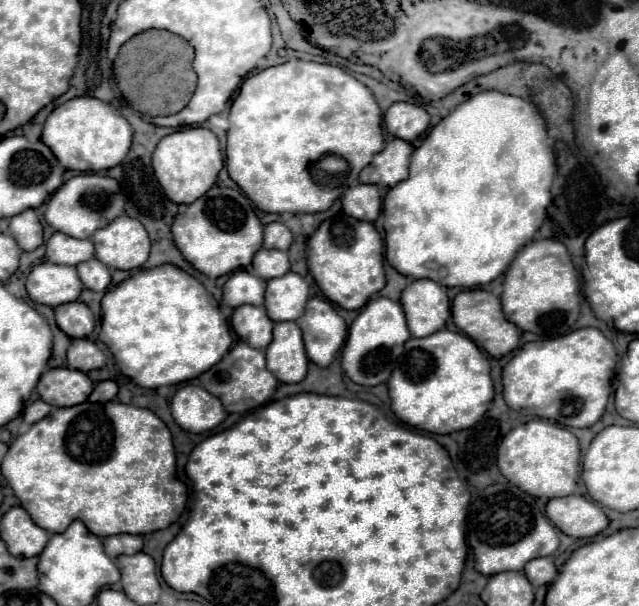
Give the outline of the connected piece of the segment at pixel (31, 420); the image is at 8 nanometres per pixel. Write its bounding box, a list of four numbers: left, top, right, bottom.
[23,400,53,424]

